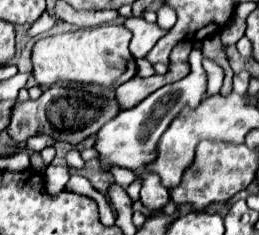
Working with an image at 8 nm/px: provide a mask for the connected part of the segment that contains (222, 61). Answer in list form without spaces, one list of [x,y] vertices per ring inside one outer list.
[[[211,34],[203,40],[203,56],[205,58],[211,58],[215,60],[221,68],[223,68],[223,74],[225,74],[225,80],[223,80],[223,86],[221,86],[221,94],[229,94],[231,92],[231,78],[233,78],[233,72],[229,68],[229,62],[227,62],[227,54],[225,54],[225,46],[221,44],[221,36],[219,34]]]

